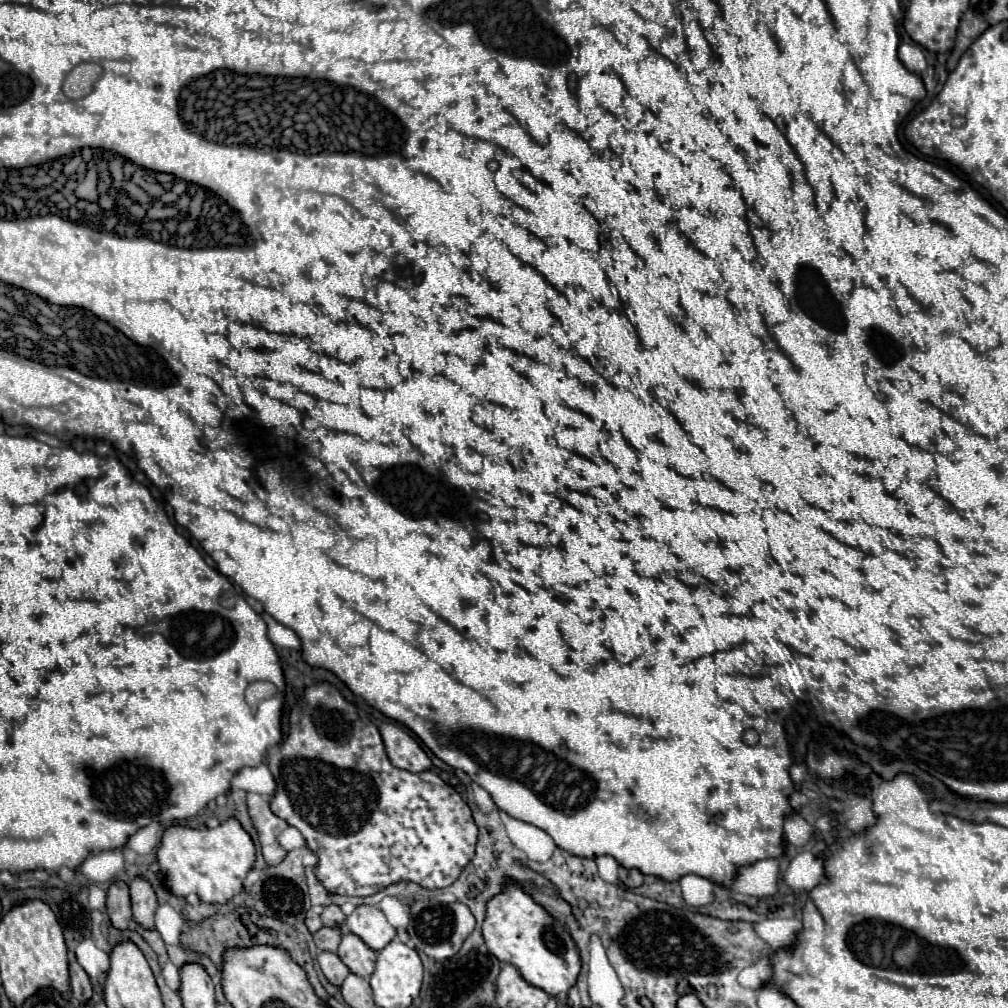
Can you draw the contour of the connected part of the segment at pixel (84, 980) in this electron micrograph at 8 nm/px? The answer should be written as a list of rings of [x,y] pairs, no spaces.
[[[72,961],[70,963],[70,981],[72,981],[72,997],[76,1003],[80,1005],[86,1005],[92,997],[92,985],[90,985],[90,979],[88,975],[84,973],[84,969]]]

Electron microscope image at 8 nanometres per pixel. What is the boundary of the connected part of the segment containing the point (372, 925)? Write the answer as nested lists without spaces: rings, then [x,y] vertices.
[[[370,905],[356,907],[354,913],[346,917],[344,925],[374,951],[384,949],[392,939],[396,939],[396,929],[386,921],[384,913],[378,907]]]

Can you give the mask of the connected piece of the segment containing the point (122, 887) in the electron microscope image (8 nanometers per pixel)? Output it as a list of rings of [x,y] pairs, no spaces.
[[[114,881],[108,889],[108,897],[106,897],[106,909],[108,909],[108,917],[110,923],[124,931],[130,927],[130,919],[132,919],[132,909],[130,909],[130,891],[128,885],[124,881]]]

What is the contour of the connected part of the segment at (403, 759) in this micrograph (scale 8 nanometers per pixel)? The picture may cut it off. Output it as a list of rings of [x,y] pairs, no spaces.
[[[380,723],[378,725],[386,753],[394,767],[406,769],[410,773],[420,773],[432,767],[430,757],[416,743],[416,739],[398,723]]]

